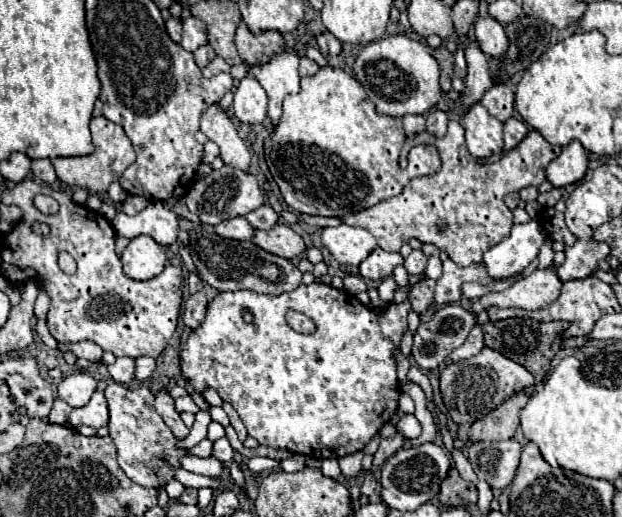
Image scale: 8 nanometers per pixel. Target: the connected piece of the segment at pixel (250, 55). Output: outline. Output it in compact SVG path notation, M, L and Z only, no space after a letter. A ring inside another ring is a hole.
M245 23L237 27L235 45L245 65L265 65L273 59L273 55L285 51L285 39L279 31L263 31L253 35Z

